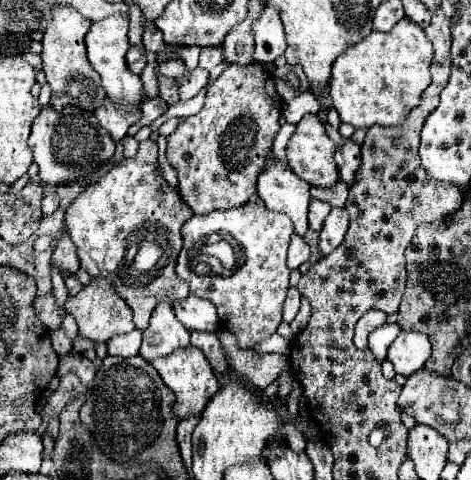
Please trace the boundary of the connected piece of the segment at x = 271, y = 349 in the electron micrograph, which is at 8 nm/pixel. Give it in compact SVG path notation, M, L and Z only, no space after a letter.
M278 333L270 335L270 339L258 343L258 347L254 347L256 353L264 355L264 353L282 353L282 355L288 355L290 351L290 343L286 339L282 339Z

